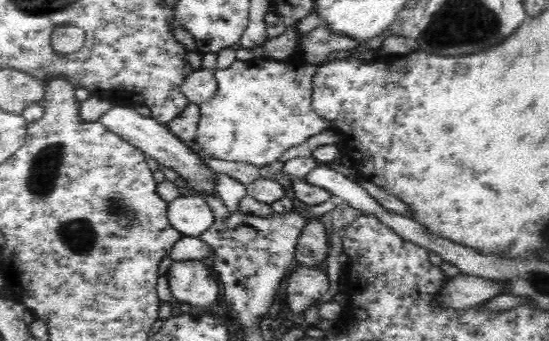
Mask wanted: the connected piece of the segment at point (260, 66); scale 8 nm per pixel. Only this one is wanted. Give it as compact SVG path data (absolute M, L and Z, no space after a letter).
M298 56L285 61L260 57L246 63L236 59L226 69L215 69L218 92L210 100L199 104L201 118L195 140L202 155L227 162L248 162L261 167L276 162L293 146L304 145L312 136L332 130L331 124L312 110L316 70L317 64L307 63Z

